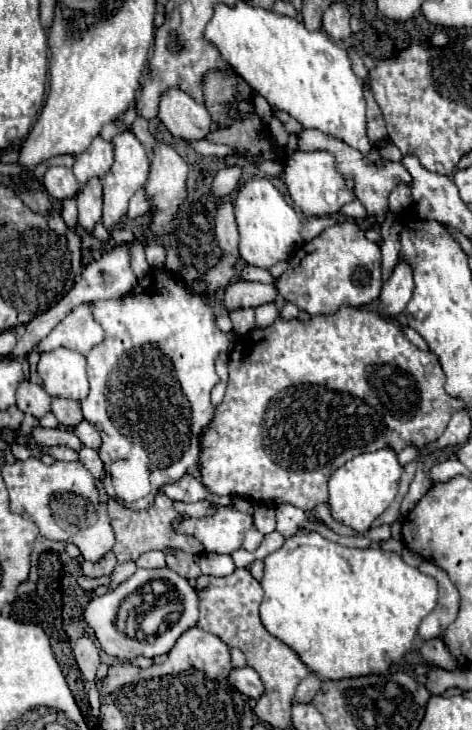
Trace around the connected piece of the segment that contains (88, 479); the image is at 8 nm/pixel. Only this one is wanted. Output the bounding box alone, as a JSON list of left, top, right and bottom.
[3,459,115,563]

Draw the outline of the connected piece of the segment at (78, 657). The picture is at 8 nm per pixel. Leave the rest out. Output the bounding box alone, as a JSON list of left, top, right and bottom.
[73,637,99,681]

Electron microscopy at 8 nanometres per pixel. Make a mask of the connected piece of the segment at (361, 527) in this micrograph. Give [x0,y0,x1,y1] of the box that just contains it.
[329,447,403,533]

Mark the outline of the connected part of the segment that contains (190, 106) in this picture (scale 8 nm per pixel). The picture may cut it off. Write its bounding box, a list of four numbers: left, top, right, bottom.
[159,89,215,141]

